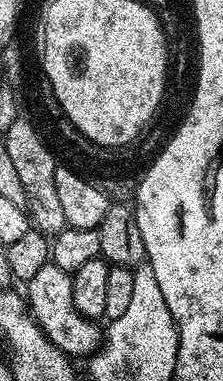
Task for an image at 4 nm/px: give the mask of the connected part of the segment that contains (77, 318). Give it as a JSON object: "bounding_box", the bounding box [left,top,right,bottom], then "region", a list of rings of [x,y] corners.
{"bounding_box":[26,263,102,359],"region":[[[49,263],[41,267],[26,283],[26,300],[28,312],[38,323],[41,331],[63,353],[67,353],[73,359],[87,359],[100,348],[102,329],[95,320],[89,319],[76,310],[74,295],[72,294],[72,274],[62,271],[62,267]]]}

